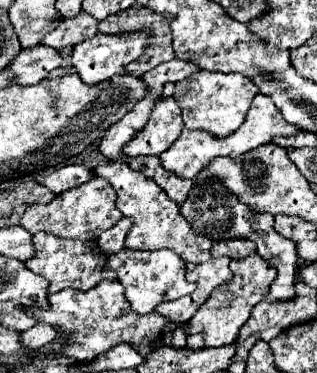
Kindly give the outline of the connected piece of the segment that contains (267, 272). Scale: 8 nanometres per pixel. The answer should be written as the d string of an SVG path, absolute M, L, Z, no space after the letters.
M254 254L252 258L244 260L232 260L230 270L232 280L220 284L190 320L190 334L204 332L206 346L232 344L236 340L236 334L240 332L240 326L244 326L244 322L250 318L250 310L268 294L268 288L276 278L276 270L270 268L260 254Z

